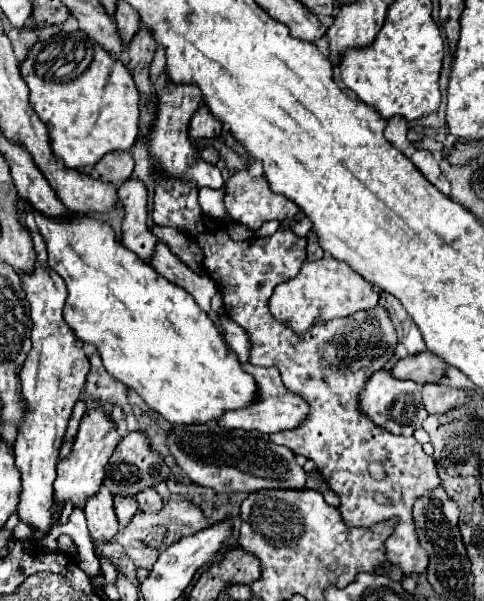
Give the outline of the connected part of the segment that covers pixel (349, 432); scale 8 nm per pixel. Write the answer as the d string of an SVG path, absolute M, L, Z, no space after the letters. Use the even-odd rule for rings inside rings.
M157 172L153 202L155 224L183 228L203 248L203 266L223 294L225 314L237 322L251 340L249 362L255 366L279 368L285 388L303 396L309 404L309 416L305 416L293 430L271 434L271 442L287 446L291 452L303 454L315 462L323 480L339 494L339 512L347 526L371 528L371 524L397 518L399 522L385 544L387 562L401 568L405 574L423 574L429 556L419 544L415 522L411 520L411 508L423 492L433 492L435 486L439 486L435 460L423 452L413 436L395 436L361 416L357 410L357 394L365 380L393 358L397 346L397 334L387 310L375 306L371 310L355 312L353 316L315 324L315 328L299 338L271 316L267 300L277 284L297 276L305 262L307 238L295 236L287 224L281 224L273 236L233 242L223 222L203 216L195 184L167 180ZM371 464L379 464L381 474L373 474Z

